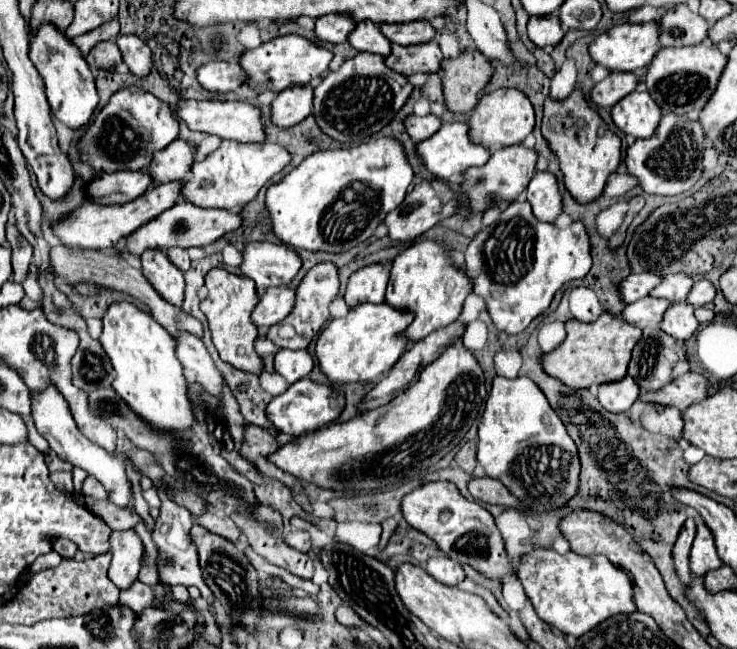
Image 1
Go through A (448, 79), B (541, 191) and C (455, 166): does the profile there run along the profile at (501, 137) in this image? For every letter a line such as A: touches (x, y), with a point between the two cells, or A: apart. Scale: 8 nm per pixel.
A: touches (476, 102)
B: apart
C: touches (475, 143)

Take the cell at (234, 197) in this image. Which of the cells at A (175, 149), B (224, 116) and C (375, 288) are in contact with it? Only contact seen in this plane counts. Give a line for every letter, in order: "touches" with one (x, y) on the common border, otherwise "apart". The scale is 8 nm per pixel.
A: touches (189, 171)
B: touches (242, 141)
C: apart

